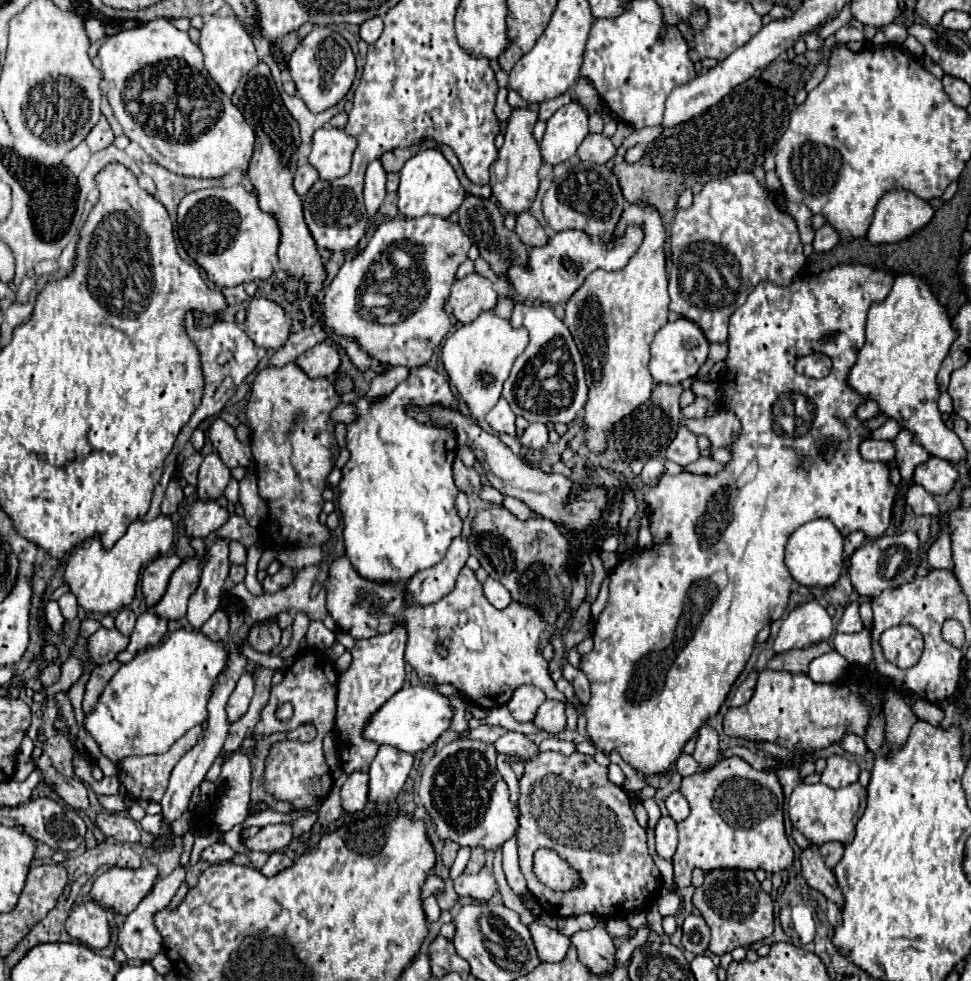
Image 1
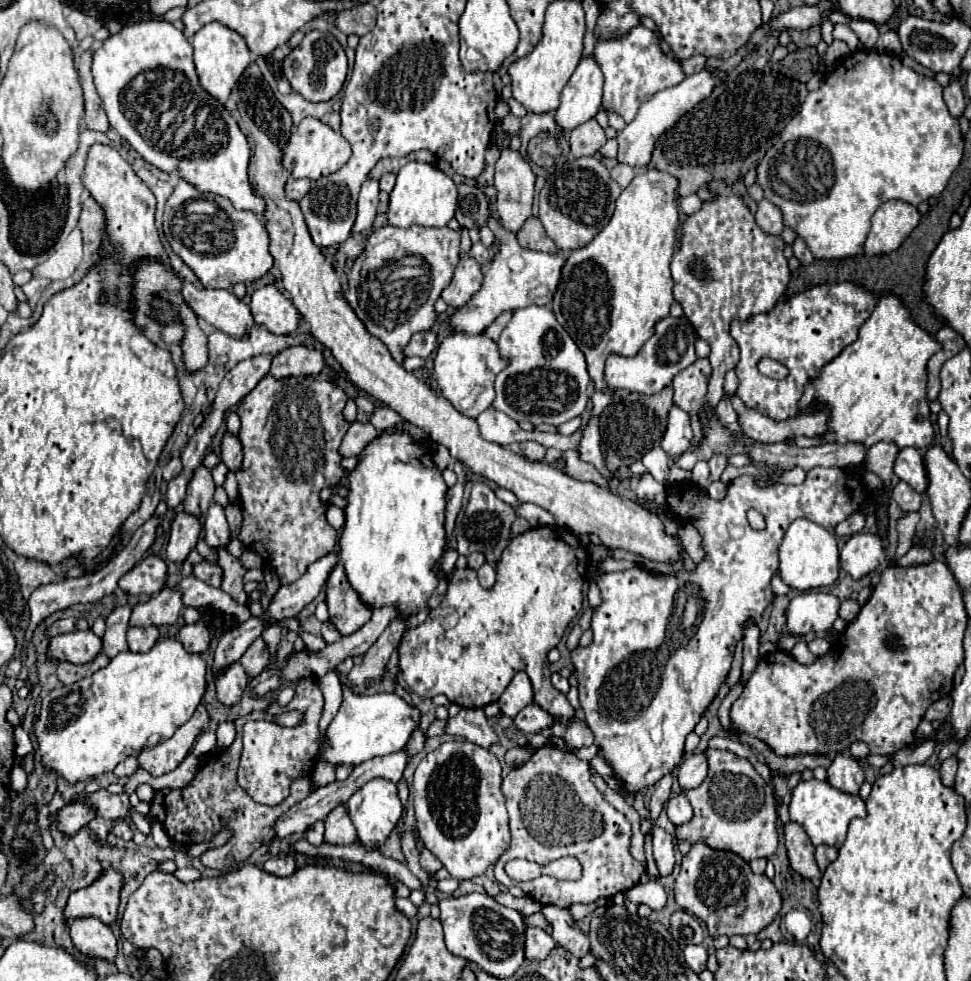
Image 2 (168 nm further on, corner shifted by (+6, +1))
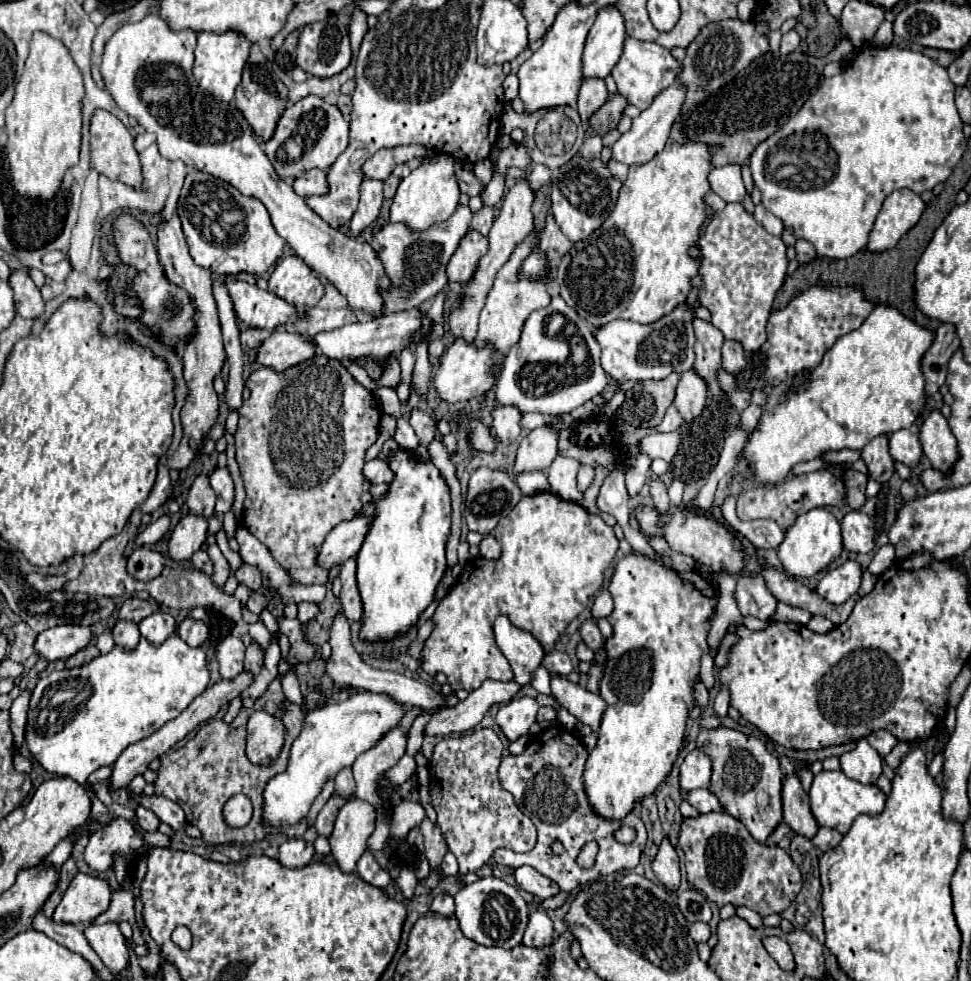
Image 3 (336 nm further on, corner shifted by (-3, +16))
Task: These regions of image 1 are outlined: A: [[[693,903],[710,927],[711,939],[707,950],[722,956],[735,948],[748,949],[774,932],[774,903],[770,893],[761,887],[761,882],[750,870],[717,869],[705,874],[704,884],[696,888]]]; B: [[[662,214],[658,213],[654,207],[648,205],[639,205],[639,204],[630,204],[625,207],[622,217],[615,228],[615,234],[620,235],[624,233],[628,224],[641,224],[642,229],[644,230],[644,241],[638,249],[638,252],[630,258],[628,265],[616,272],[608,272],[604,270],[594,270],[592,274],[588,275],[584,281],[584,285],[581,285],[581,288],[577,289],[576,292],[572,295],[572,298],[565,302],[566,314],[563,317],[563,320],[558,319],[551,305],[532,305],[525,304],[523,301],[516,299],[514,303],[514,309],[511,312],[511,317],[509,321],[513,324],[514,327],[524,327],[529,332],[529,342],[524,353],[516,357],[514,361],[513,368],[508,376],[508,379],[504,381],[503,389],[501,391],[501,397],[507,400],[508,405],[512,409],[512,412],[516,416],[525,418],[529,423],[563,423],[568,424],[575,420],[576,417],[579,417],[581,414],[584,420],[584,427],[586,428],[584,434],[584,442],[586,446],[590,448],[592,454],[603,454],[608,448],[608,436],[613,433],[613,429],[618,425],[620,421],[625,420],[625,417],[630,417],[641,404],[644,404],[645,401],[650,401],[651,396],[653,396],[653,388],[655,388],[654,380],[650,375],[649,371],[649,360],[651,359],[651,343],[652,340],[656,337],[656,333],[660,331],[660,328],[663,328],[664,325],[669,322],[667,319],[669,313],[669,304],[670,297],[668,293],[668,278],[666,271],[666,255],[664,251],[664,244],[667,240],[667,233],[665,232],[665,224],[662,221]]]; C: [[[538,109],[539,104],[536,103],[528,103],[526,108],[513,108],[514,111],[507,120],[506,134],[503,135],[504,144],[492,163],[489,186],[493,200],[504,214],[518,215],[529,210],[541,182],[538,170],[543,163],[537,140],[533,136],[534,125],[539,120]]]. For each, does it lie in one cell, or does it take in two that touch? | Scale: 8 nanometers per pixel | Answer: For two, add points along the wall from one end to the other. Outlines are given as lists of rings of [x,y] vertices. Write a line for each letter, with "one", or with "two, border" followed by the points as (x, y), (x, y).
A: one
B: two, border (563, 320), (579, 352), (584, 370), (587, 394), (582, 413)
C: one

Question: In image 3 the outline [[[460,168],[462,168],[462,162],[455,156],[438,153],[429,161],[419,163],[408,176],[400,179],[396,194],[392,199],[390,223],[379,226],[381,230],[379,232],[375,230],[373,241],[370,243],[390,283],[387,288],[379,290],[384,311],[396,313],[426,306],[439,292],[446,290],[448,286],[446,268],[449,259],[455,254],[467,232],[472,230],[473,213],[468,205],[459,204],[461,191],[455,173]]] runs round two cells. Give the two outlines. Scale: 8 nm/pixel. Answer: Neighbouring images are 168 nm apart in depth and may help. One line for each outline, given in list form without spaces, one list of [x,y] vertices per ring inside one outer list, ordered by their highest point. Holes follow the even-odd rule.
[[[435,154],[429,161],[421,162],[408,176],[400,179],[392,199],[390,223],[405,223],[411,230],[427,230],[435,222],[447,220],[459,207],[461,191],[455,177],[462,162],[451,154]]]
[[[459,204],[453,215],[447,220],[435,222],[427,230],[411,230],[405,223],[387,223],[375,230],[370,246],[385,269],[390,285],[379,290],[383,299],[383,310],[396,313],[410,308],[419,308],[446,290],[446,274],[449,259],[467,232],[470,232],[473,213],[468,205]]]

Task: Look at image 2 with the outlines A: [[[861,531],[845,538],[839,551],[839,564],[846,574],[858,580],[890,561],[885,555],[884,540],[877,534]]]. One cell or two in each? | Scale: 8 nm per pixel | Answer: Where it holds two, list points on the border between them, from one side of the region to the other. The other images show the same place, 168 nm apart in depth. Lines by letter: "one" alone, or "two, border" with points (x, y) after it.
A: one

